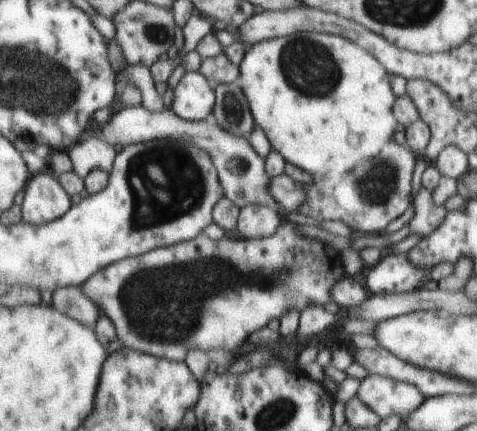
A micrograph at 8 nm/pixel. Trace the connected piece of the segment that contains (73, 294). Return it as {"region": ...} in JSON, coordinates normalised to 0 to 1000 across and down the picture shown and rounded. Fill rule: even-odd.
{"region":[[[130,666],[126,675],[117,675],[113,712],[184,754],[197,754],[210,735],[205,708],[197,708],[197,698],[176,680],[172,666]]]}

